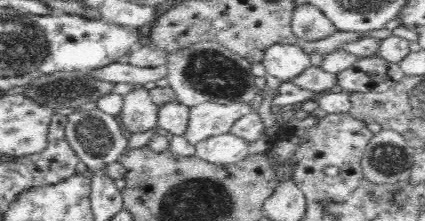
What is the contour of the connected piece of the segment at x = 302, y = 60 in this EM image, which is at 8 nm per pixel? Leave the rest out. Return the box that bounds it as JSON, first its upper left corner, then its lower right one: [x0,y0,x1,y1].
[261,44,311,82]

